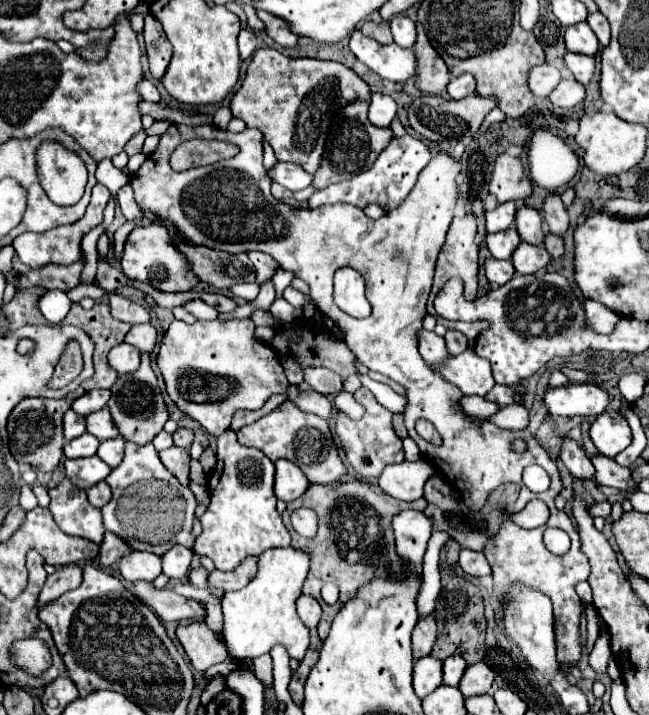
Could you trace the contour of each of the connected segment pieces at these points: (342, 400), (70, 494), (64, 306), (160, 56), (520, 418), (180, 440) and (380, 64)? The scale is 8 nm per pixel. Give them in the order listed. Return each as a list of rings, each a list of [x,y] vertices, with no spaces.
[[[342,392],[340,396],[336,396],[334,406],[352,420],[360,420],[364,416],[364,406],[358,404],[350,392]]]
[[[64,480],[50,490],[50,498],[50,512],[66,534],[88,538],[94,544],[102,542],[104,524],[100,510],[88,504],[82,488],[76,488],[70,480]]]
[[[56,290],[56,292],[44,294],[40,298],[40,304],[38,306],[40,306],[40,312],[44,314],[44,318],[50,324],[60,324],[66,318],[66,314],[70,312],[72,302],[70,302],[70,298],[64,292]]]
[[[148,14],[146,16],[146,26],[144,26],[144,40],[146,40],[146,52],[148,52],[148,60],[150,60],[150,72],[154,78],[162,78],[170,58],[172,58],[172,44],[168,42],[162,24]]]
[[[504,406],[498,414],[492,416],[494,424],[496,426],[502,426],[502,428],[510,428],[510,430],[522,430],[528,426],[530,422],[530,416],[528,416],[528,410],[522,406]]]
[[[178,428],[174,432],[174,444],[180,448],[188,448],[192,444],[192,440],[194,440],[194,432],[188,428]]]
[[[360,30],[350,36],[350,50],[360,62],[364,62],[368,68],[372,68],[378,76],[386,80],[404,82],[412,78],[412,72],[416,68],[412,50],[400,48],[394,42],[380,44],[374,38],[364,36]]]

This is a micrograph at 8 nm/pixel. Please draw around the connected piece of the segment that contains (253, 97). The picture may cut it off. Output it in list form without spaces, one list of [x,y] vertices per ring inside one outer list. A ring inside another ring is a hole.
[[[258,48],[252,54],[250,66],[242,80],[242,86],[232,96],[230,108],[236,118],[242,118],[246,126],[260,128],[266,142],[274,148],[278,162],[296,162],[306,172],[314,174],[320,166],[328,128],[332,122],[332,110],[342,110],[354,100],[370,102],[370,88],[368,84],[348,66],[334,62],[334,60],[312,60],[312,58],[288,58],[274,48]]]

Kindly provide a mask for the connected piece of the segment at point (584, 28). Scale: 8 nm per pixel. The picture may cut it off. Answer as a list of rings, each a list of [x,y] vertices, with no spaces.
[[[580,22],[580,24],[566,28],[564,40],[566,40],[568,52],[580,52],[580,54],[594,56],[600,48],[596,34],[590,30],[590,26],[586,22]]]

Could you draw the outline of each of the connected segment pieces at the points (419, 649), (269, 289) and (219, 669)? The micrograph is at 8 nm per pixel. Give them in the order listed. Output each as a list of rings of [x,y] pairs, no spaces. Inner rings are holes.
[[[434,614],[418,616],[418,624],[412,632],[412,644],[414,644],[414,660],[420,660],[422,656],[428,656],[434,648],[434,642],[438,638],[438,628]]]
[[[266,280],[264,284],[260,284],[260,294],[258,294],[258,298],[254,300],[254,304],[260,304],[262,308],[270,308],[270,304],[274,302],[274,298],[276,298],[276,294],[274,294],[274,284],[272,284],[272,280]]]
[[[228,656],[224,662],[214,665],[204,672],[205,678],[211,678],[216,674],[227,676],[239,668],[239,661]]]

